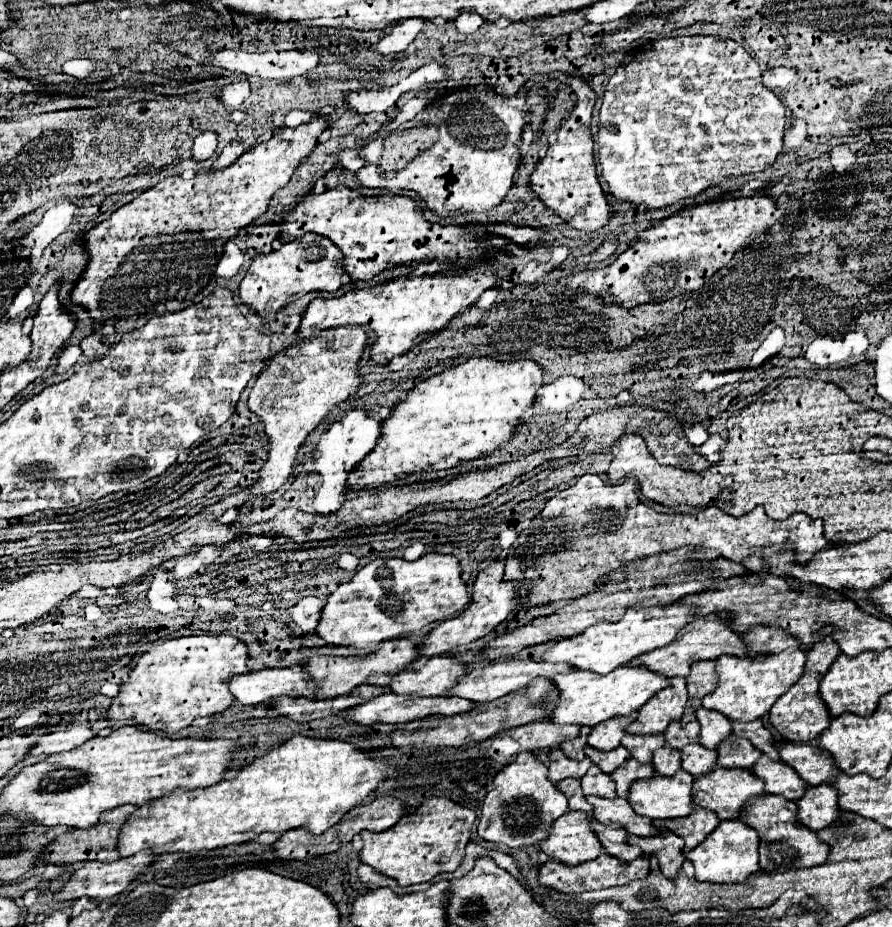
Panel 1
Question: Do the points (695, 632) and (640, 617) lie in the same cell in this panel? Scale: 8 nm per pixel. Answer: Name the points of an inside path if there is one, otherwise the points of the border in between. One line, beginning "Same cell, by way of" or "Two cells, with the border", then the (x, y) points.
Two cells, with the border (630, 664), (631, 660), (643, 655), (645, 652), (652, 652), (667, 644), (672, 644), (675, 636), (678, 635), (678, 631), (690, 623), (696, 615)

